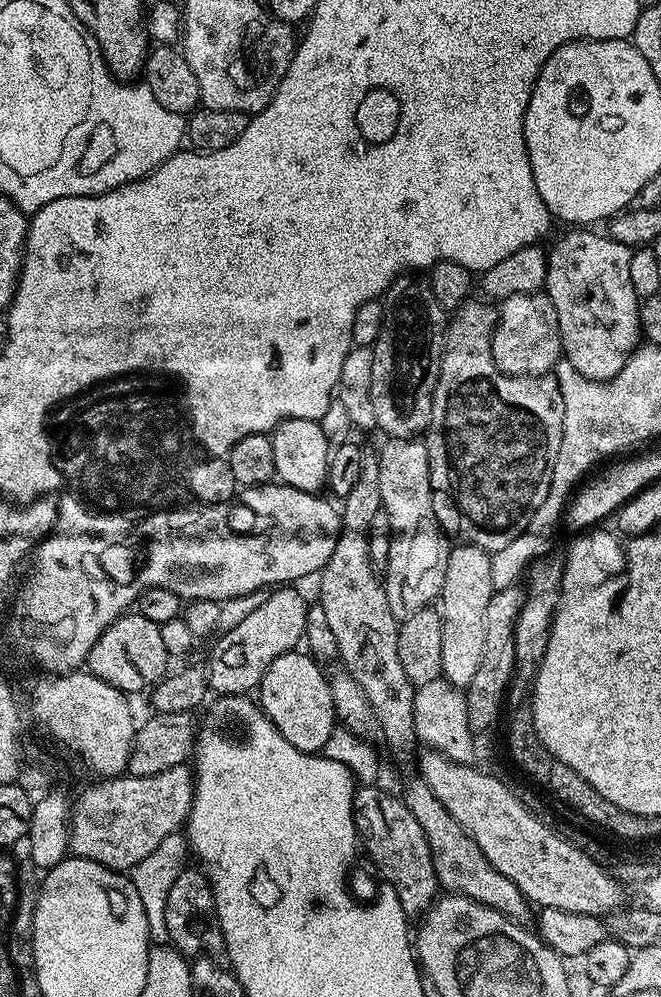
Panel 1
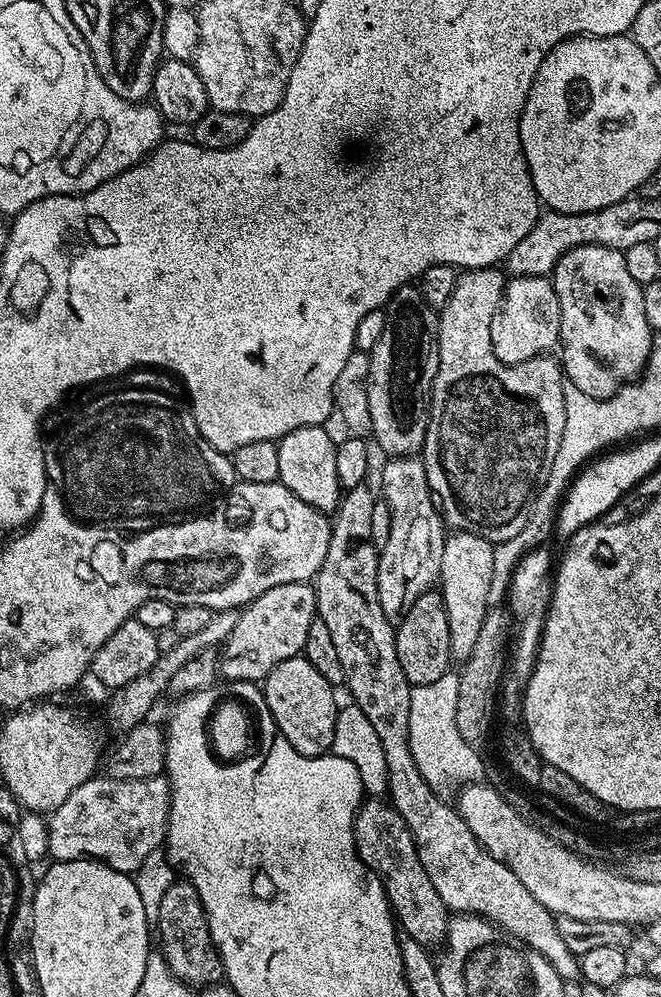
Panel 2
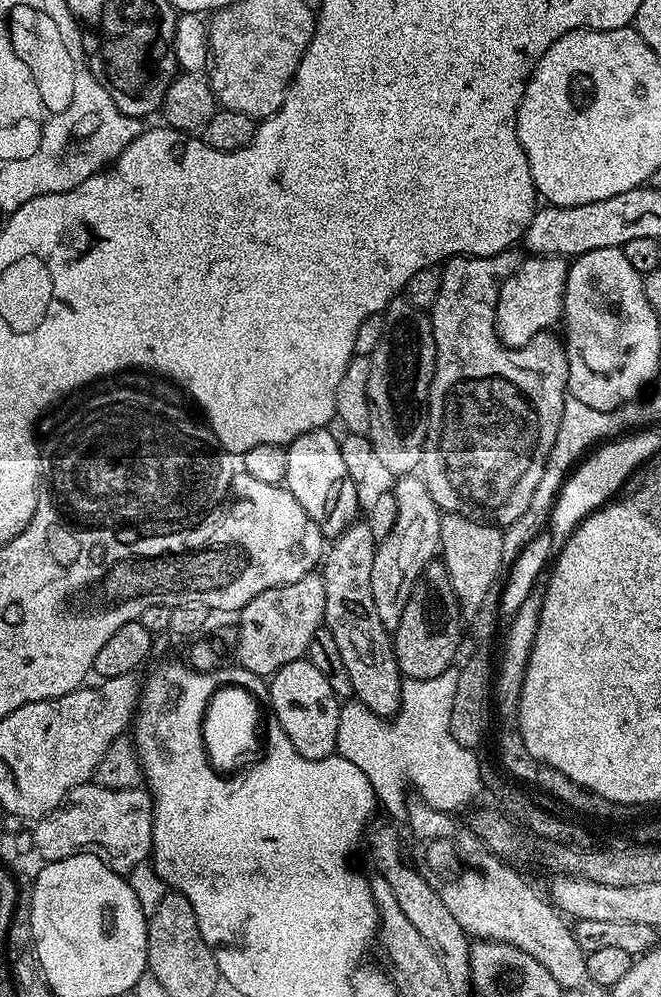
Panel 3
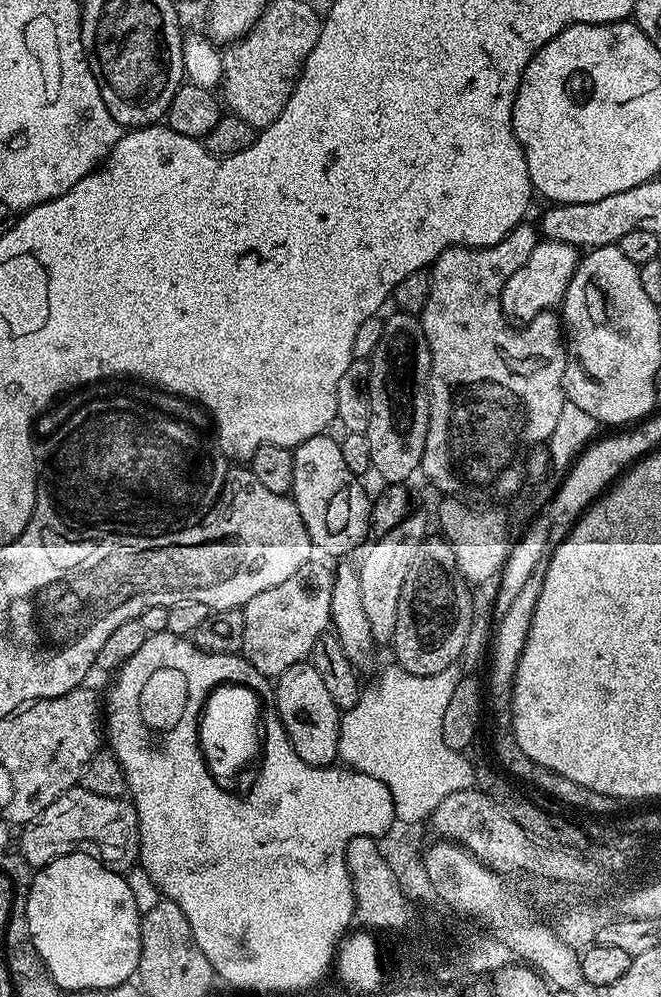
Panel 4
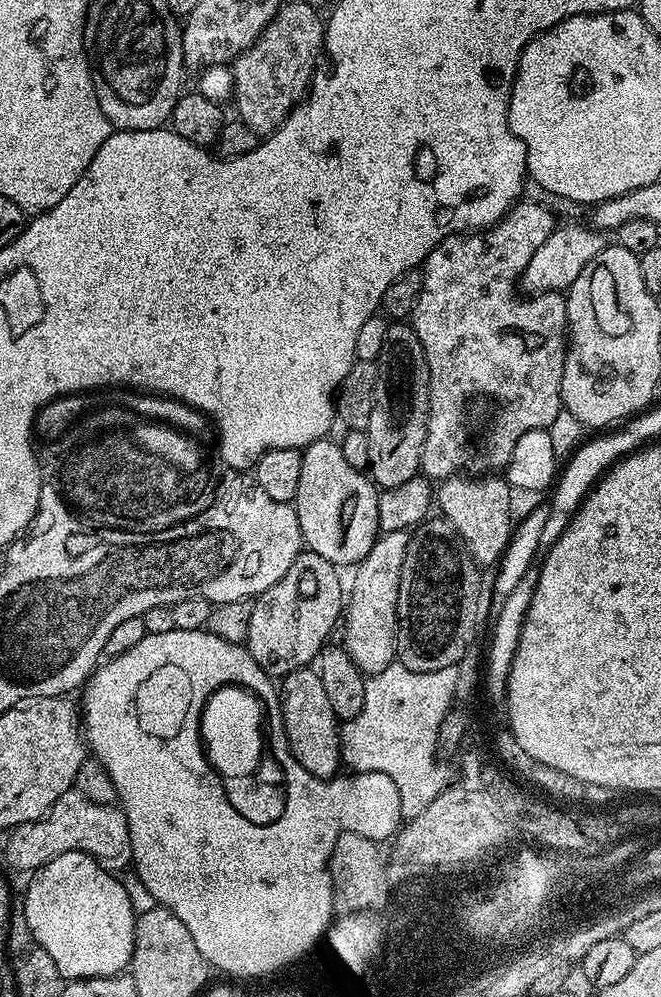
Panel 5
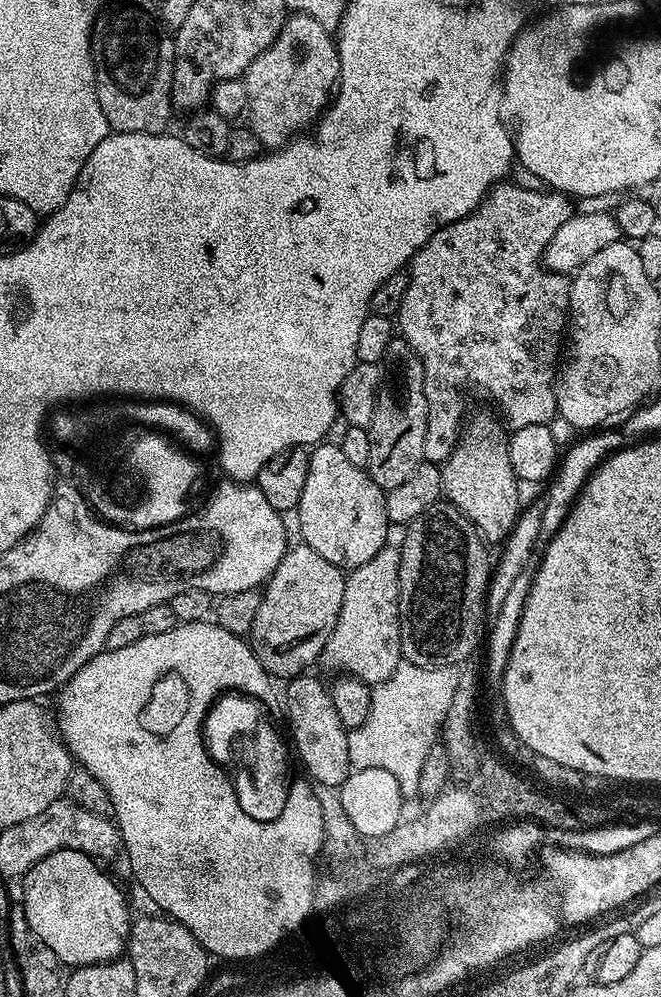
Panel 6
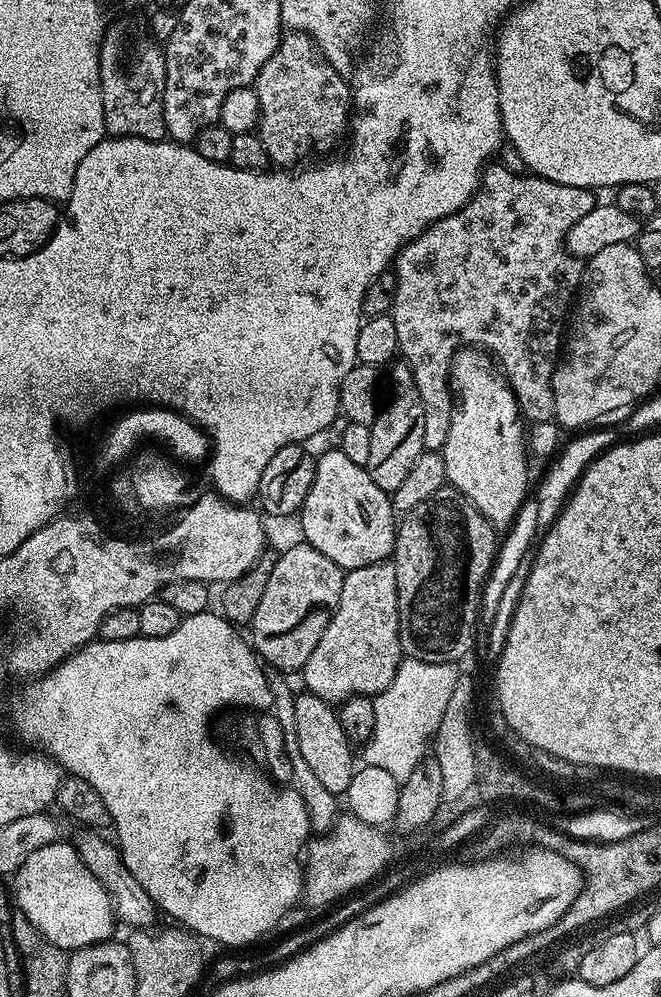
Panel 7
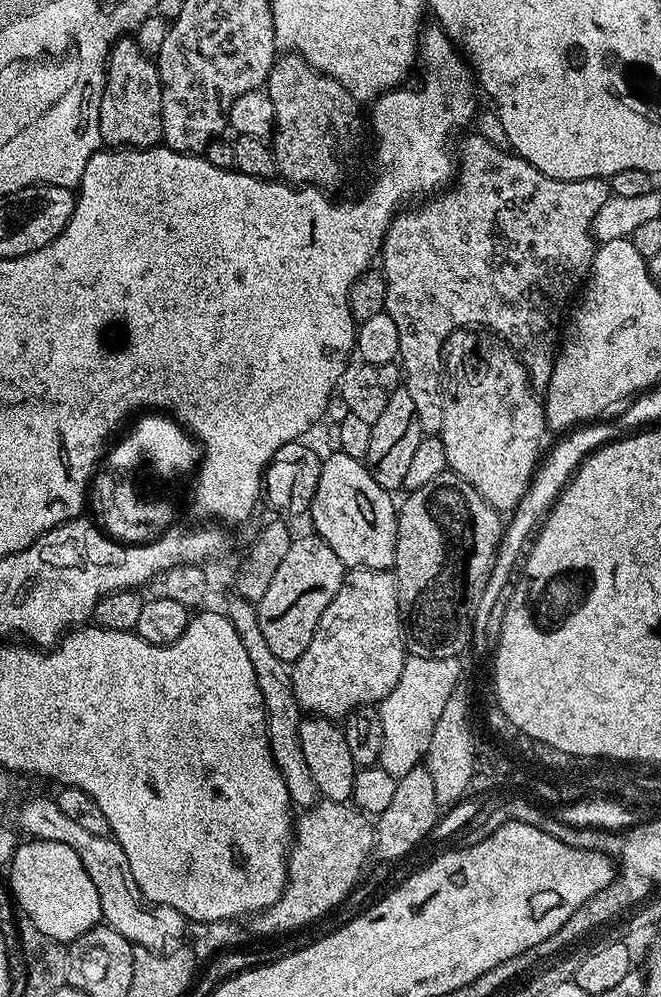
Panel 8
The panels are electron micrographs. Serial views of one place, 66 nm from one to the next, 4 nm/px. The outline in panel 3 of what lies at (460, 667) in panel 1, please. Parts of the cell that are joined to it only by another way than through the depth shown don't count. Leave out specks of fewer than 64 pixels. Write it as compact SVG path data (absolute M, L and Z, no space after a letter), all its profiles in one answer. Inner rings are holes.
M446 512L440 517L440 552L442 563L450 574L450 586L454 586L454 594L460 603L460 611L465 617L471 618L486 594L490 585L501 579L500 567L505 567L502 558L502 542L504 533L497 525L479 520L471 516L461 516L459 512Z

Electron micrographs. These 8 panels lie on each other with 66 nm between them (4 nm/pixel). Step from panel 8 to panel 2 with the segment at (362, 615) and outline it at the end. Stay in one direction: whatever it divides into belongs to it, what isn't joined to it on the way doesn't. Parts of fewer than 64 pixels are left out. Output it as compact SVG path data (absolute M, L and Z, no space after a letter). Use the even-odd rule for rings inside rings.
M394 456L387 461L384 473L380 476L380 484L384 487L382 499L388 503L392 525L386 546L379 549L380 561L378 562L378 598L382 602L382 614L394 626L402 623L404 616L414 606L414 602L423 592L429 591L440 579L442 566L442 550L446 539L445 521L432 495L432 487L428 485L423 459L416 456Z

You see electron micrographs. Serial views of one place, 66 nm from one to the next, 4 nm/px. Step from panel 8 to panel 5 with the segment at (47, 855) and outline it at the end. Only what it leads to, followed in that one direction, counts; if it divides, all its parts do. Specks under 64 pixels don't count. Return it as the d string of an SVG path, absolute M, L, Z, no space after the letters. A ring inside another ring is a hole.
M67 852L58 854L58 858L37 868L29 880L32 881L28 889L23 889L22 895L26 922L30 922L30 934L34 934L42 950L54 958L54 966L58 966L65 981L118 976L131 965L138 913L130 906L124 881L119 875L109 872L93 856L87 856L84 852Z

